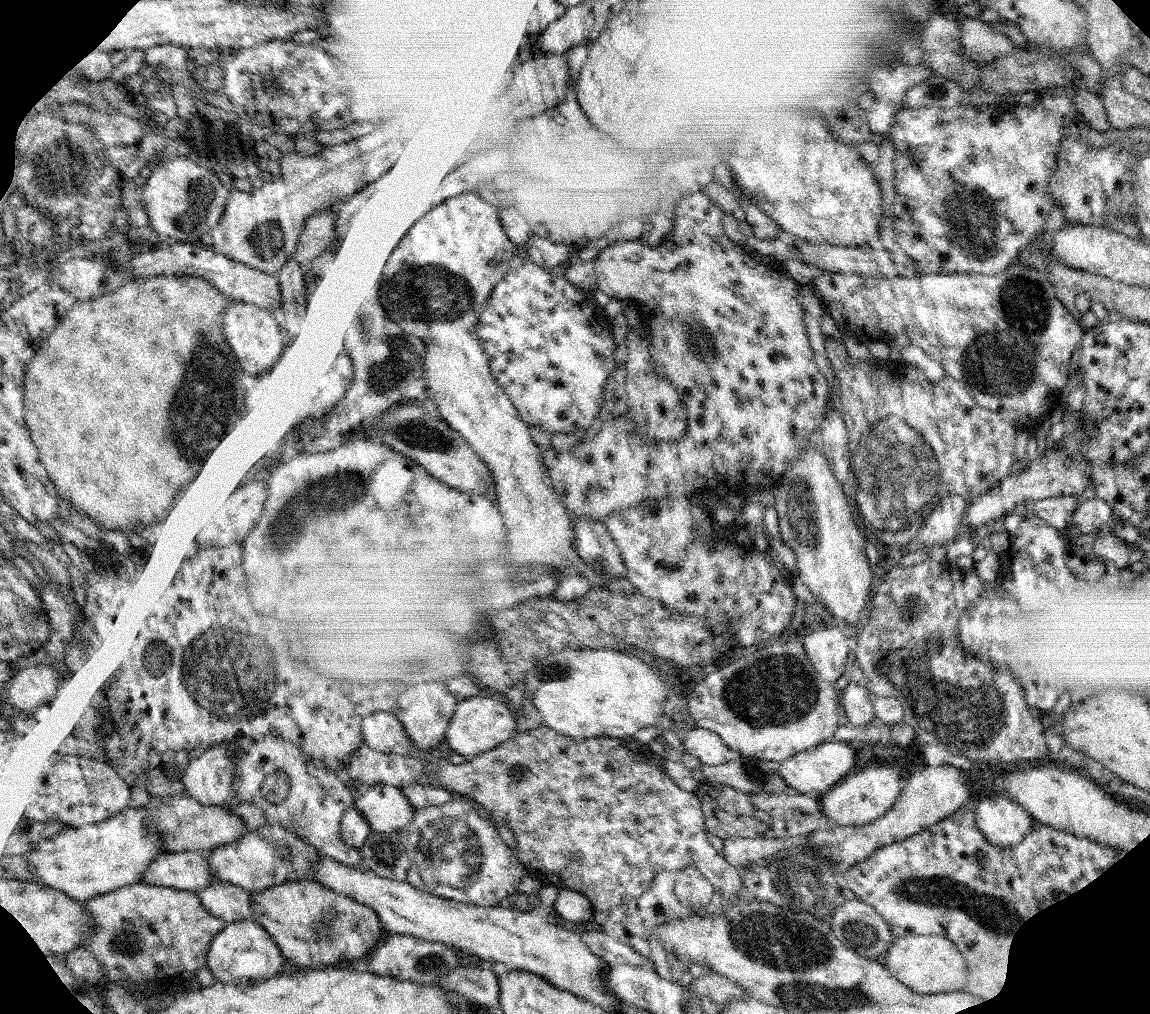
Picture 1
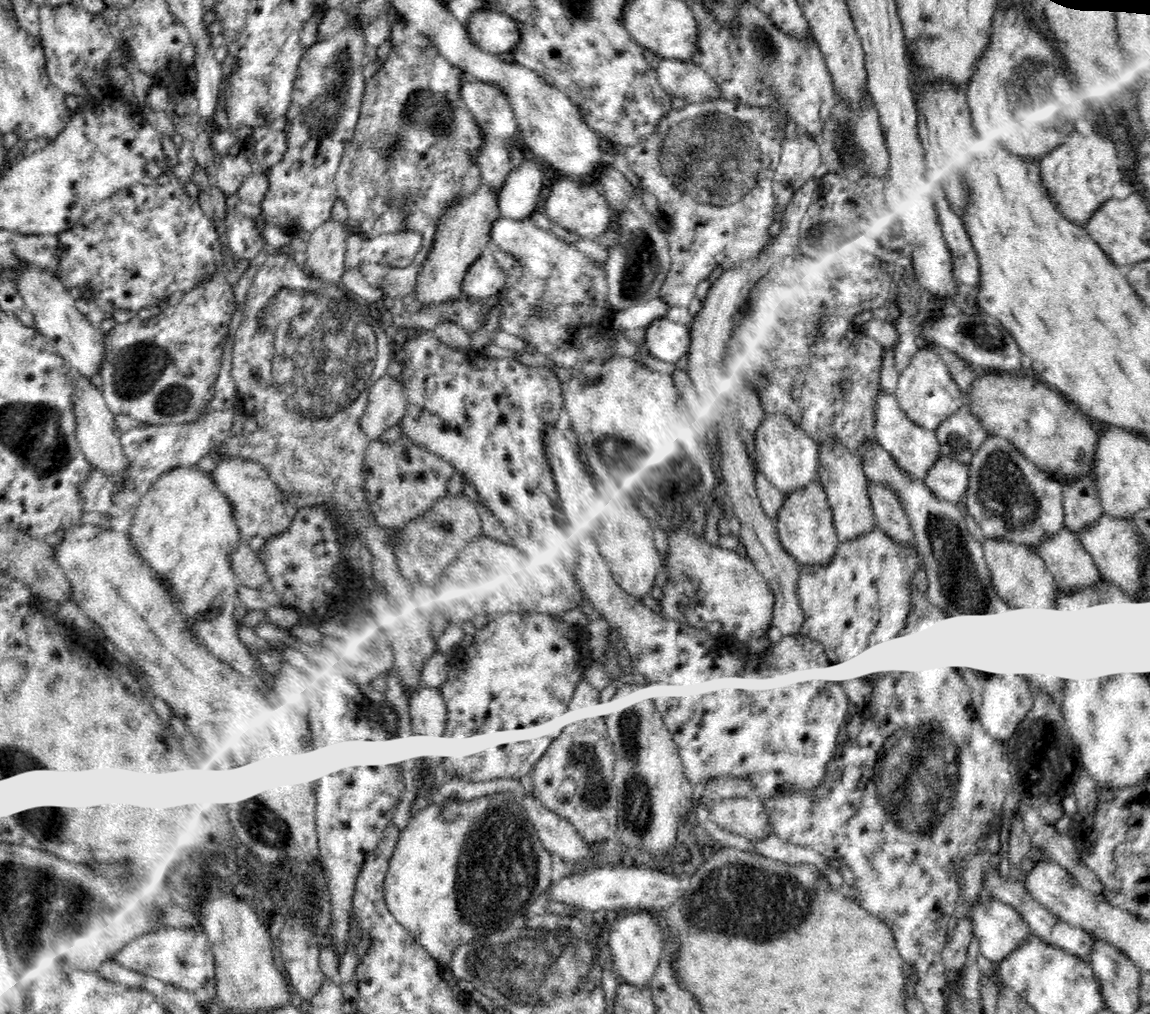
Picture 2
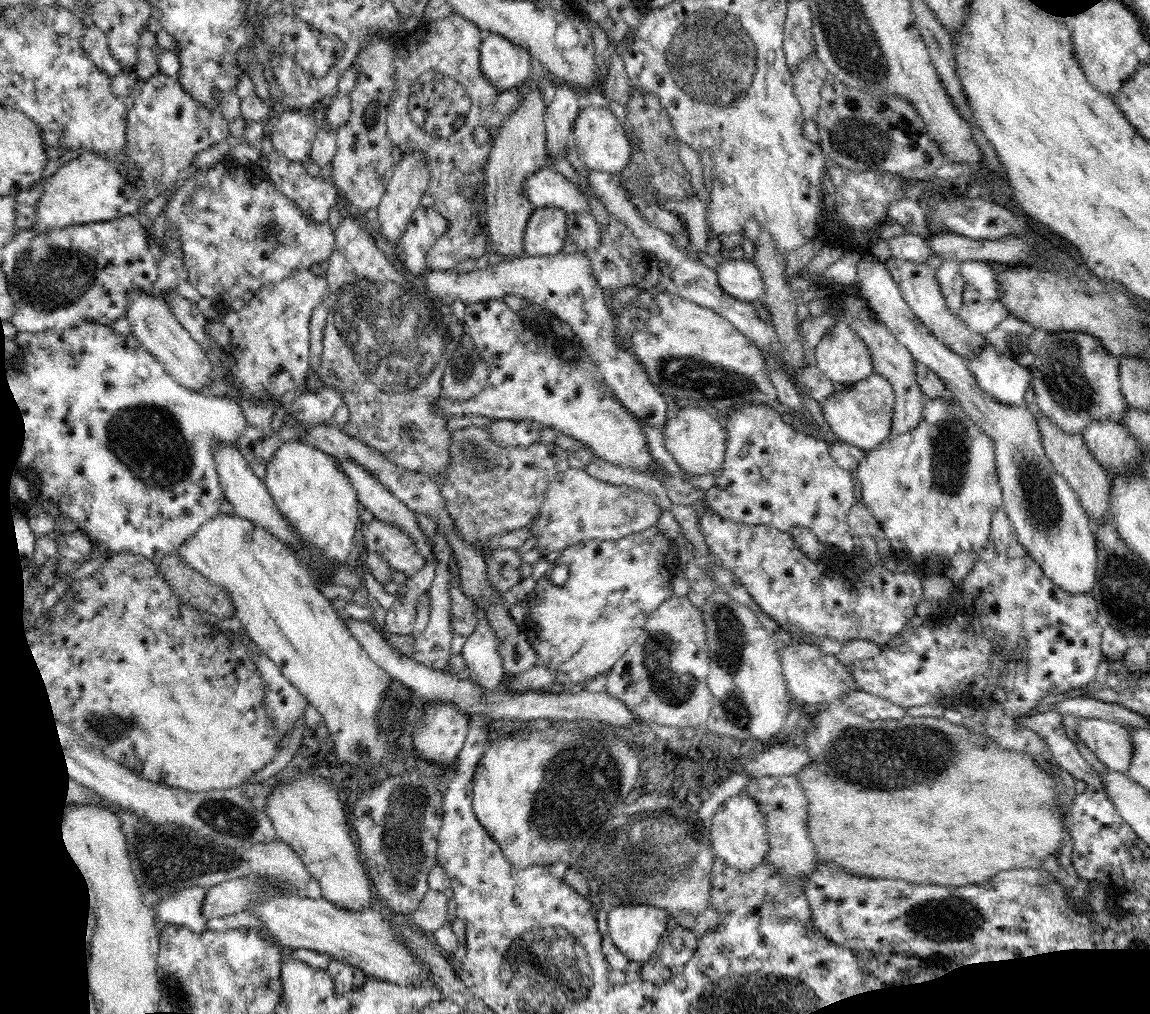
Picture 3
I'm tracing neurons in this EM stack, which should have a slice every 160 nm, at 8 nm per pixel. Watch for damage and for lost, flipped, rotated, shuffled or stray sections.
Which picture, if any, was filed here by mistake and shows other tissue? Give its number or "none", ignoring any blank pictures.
none

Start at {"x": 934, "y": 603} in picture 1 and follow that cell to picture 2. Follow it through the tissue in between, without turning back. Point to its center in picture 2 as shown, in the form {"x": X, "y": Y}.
{"x": 413, "y": 100}

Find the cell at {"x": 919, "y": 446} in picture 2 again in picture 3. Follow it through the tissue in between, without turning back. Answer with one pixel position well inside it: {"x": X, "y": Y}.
{"x": 918, "y": 284}

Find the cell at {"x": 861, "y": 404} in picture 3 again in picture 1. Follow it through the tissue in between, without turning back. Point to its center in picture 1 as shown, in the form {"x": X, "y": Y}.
{"x": 422, "y": 711}

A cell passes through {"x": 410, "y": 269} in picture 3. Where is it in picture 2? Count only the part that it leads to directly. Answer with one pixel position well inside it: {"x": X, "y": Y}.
{"x": 400, "y": 249}

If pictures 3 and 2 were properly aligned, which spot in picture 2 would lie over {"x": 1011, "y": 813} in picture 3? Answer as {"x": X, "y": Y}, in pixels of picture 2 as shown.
{"x": 872, "y": 991}

